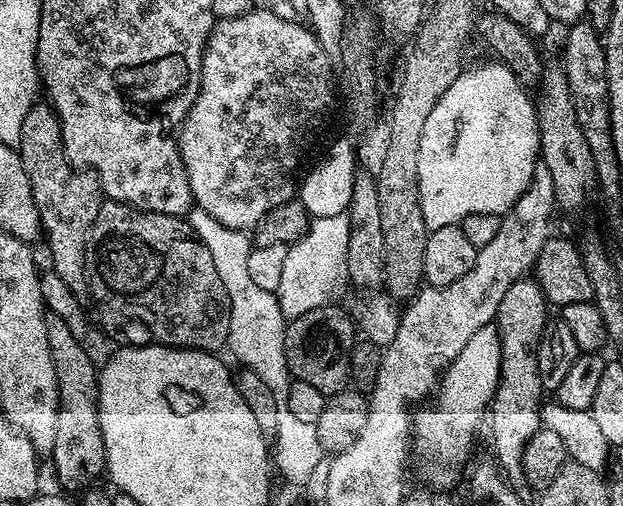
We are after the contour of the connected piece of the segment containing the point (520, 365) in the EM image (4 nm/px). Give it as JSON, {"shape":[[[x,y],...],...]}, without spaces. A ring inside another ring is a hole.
{"shape":[[[532,278],[515,280],[506,290],[506,298],[502,298],[502,306],[496,311],[495,327],[500,333],[500,377],[492,395],[492,402],[486,409],[486,428],[488,424],[488,440],[492,443],[492,452],[496,455],[495,463],[499,471],[506,477],[512,486],[519,485],[524,478],[524,450],[530,438],[541,427],[540,409],[542,398],[545,395],[543,382],[539,376],[539,362],[542,359],[540,343],[544,340],[544,327],[548,324],[550,305],[544,296],[540,285]]]}

